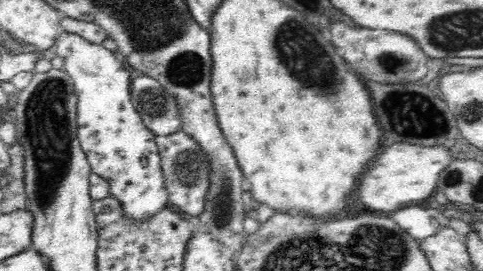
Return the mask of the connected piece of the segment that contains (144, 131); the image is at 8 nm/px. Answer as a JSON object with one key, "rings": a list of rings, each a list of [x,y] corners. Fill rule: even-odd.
{"rings":[[[62,31],[55,44],[57,56],[64,59],[63,68],[74,79],[78,94],[78,140],[92,165],[92,173],[102,176],[110,183],[110,196],[118,197],[124,203],[128,217],[145,219],[168,204],[168,189],[161,167],[161,156],[155,141],[155,134],[143,123],[130,96],[131,80],[129,67],[119,62],[112,50],[86,40],[86,37],[72,31]]]}

